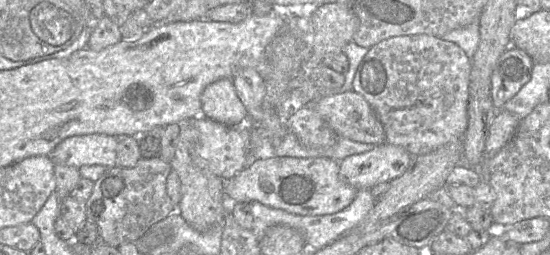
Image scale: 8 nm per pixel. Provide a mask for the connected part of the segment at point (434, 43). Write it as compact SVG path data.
M430 35L393 37L369 48L368 53L357 68L352 90L362 95L377 114L385 130L385 141L403 147L414 157L427 154L452 140L463 138L468 126L468 100L470 96L471 71L472 60L461 47L453 42Z

